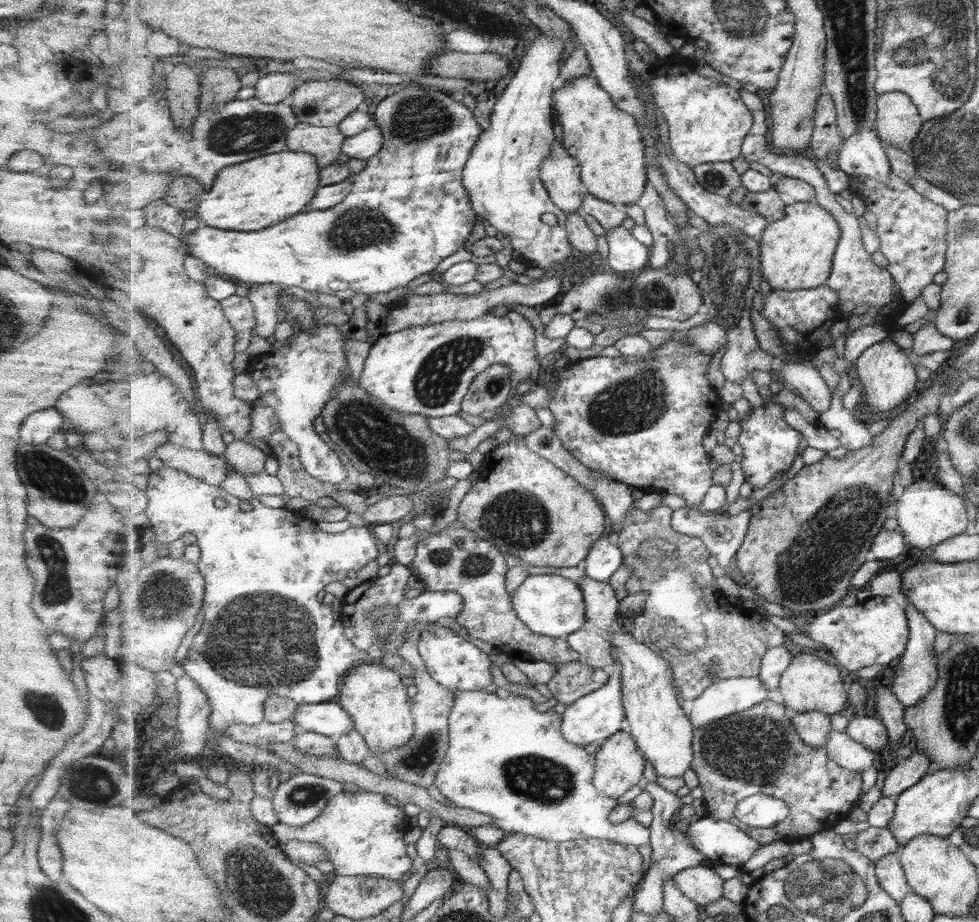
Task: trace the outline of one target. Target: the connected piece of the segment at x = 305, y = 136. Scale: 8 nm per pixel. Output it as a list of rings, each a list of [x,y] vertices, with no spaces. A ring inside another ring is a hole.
[[[306,122],[299,123],[287,137],[287,146],[291,151],[314,154],[319,166],[326,167],[335,163],[343,153],[343,143],[347,136],[340,127],[313,126]]]

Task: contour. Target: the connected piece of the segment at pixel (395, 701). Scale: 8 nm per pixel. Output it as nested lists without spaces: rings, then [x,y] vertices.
[[[361,664],[347,672],[348,676],[344,679],[340,687],[339,704],[349,712],[349,716],[355,722],[357,729],[365,738],[369,748],[373,750],[373,755],[379,757],[385,750],[397,750],[399,746],[407,744],[415,734],[415,717],[412,713],[412,706],[409,696],[407,696],[407,686],[403,684],[403,677],[384,664]]]

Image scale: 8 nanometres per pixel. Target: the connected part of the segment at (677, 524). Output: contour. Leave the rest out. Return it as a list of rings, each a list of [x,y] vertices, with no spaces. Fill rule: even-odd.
[[[753,502],[753,504],[743,512],[733,516],[725,514],[724,511],[721,513],[704,513],[698,509],[683,507],[674,510],[671,524],[675,530],[683,535],[701,538],[709,550],[711,550],[711,554],[718,558],[717,561],[719,562],[719,565],[728,570],[729,564],[731,564],[731,560],[733,560],[733,556],[737,554],[737,551],[739,551],[744,544],[750,528],[751,519],[753,518],[758,504],[759,502]]]

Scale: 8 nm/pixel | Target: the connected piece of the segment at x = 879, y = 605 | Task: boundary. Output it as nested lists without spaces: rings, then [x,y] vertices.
[[[872,596],[853,606],[839,604],[813,617],[804,632],[827,651],[843,668],[861,670],[875,664],[887,666],[901,657],[909,642],[909,621],[900,597]]]

